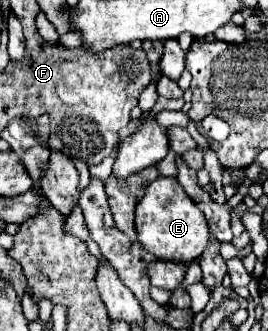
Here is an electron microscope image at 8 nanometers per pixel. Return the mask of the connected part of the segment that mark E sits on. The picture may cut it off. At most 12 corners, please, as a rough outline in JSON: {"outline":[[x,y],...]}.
{"outline":[[175,177],[135,207],[139,243],[191,263],[209,243],[205,215]]}

